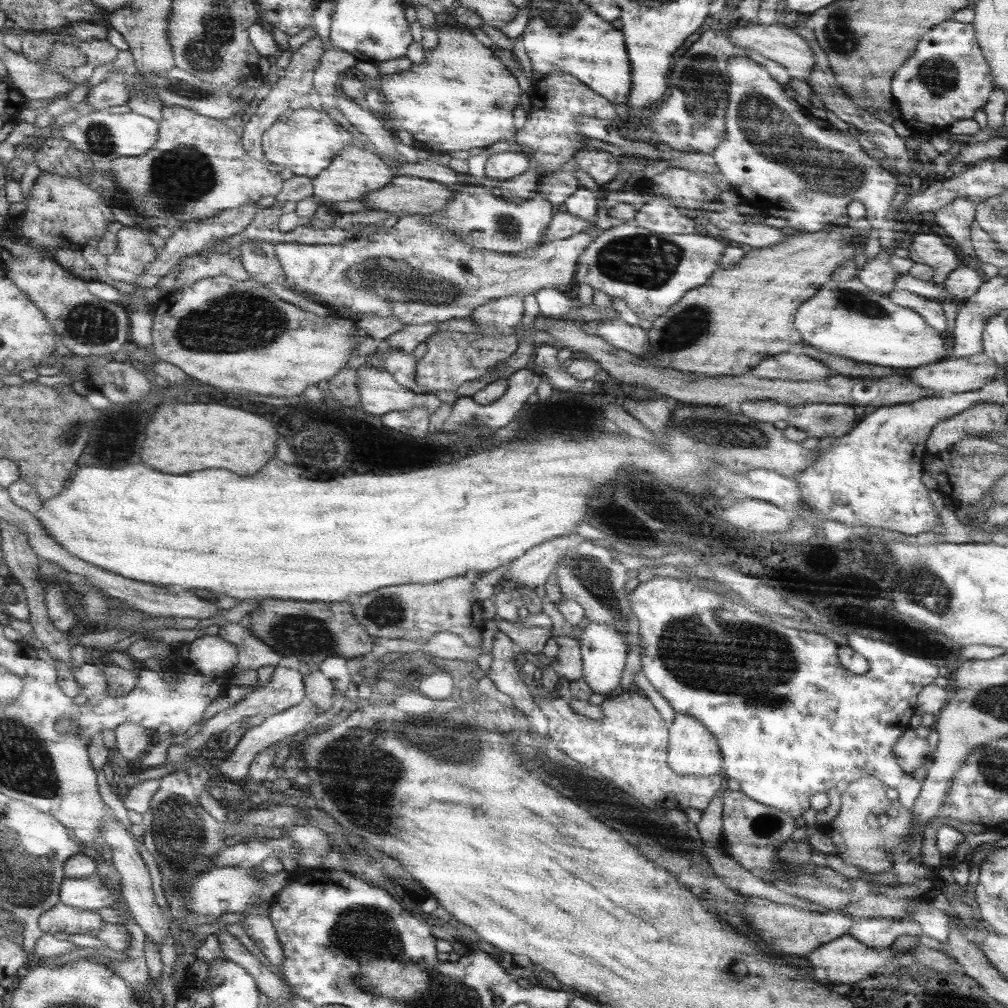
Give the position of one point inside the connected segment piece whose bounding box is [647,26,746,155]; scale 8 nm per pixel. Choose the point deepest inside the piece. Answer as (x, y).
(690, 115)

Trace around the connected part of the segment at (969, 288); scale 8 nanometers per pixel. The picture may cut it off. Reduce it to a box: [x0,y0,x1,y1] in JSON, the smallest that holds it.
[942,264,984,300]

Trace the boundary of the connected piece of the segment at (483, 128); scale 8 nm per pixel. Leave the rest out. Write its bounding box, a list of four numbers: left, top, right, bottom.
[377,26,519,153]

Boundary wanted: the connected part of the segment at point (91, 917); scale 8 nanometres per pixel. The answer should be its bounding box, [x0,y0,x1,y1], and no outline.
[39,903,105,936]

